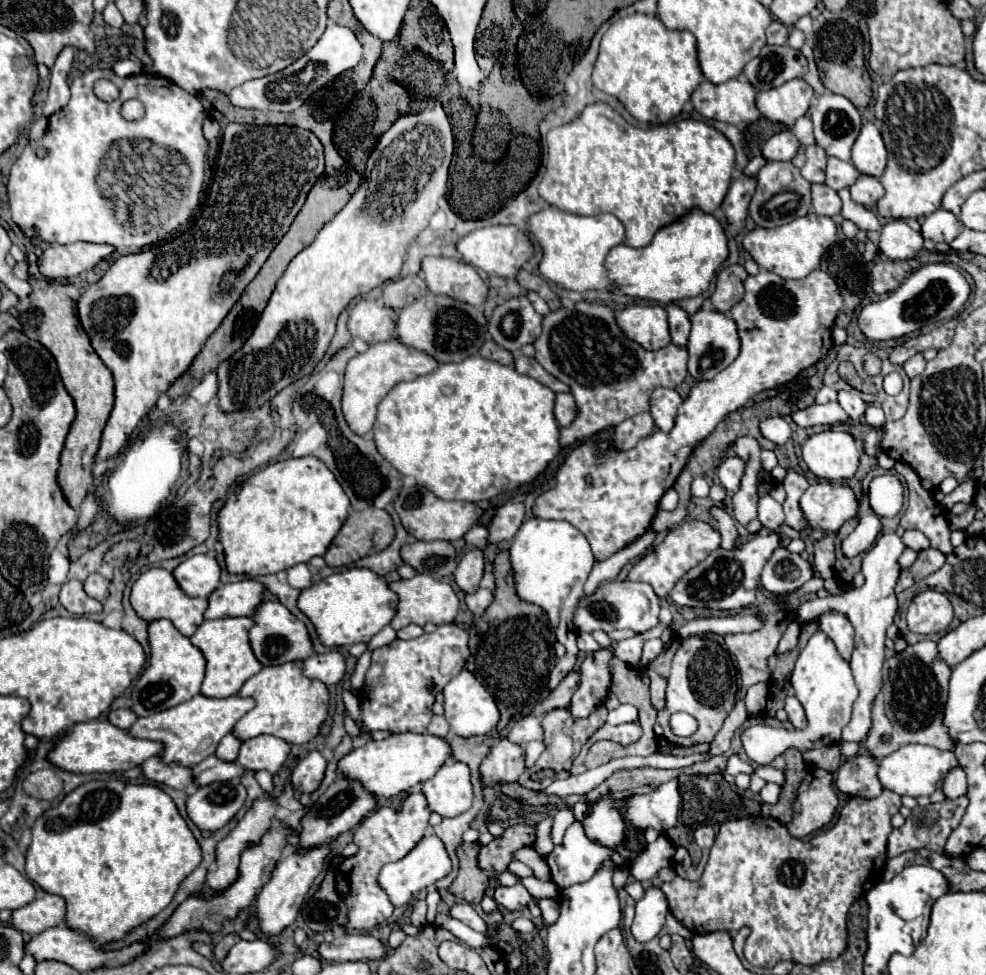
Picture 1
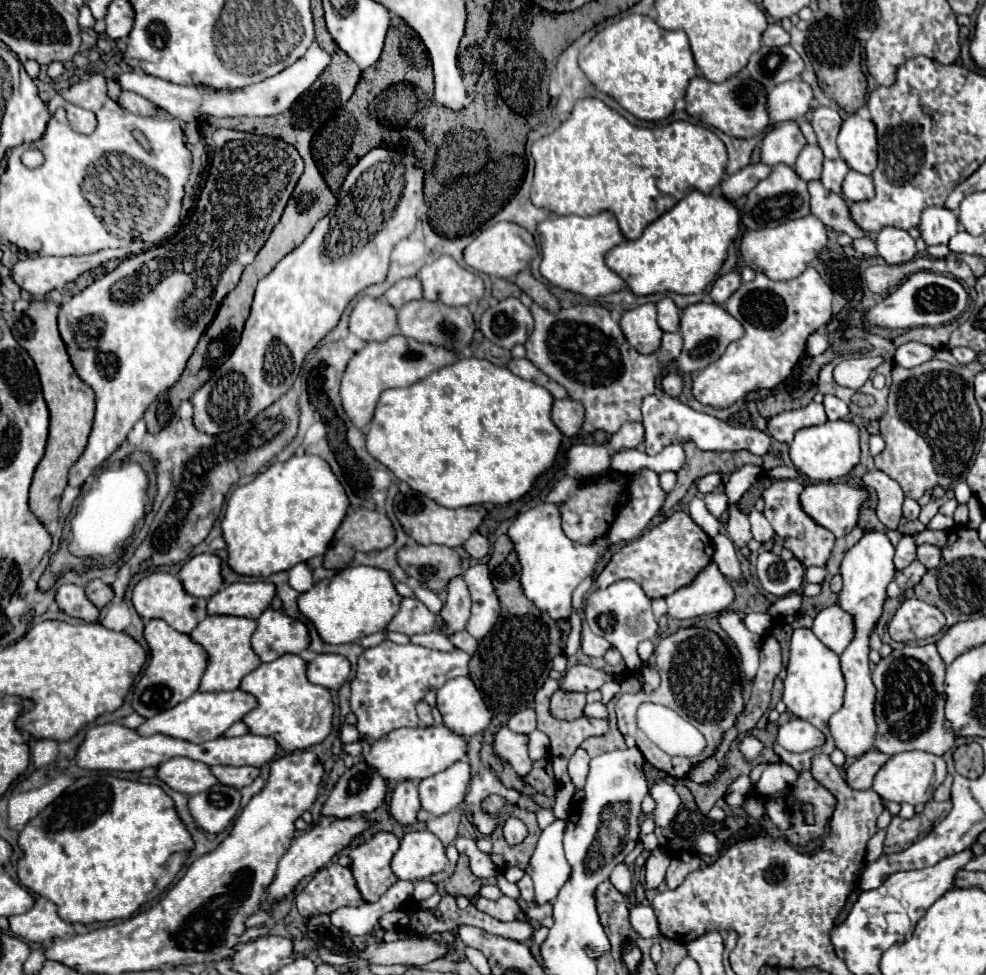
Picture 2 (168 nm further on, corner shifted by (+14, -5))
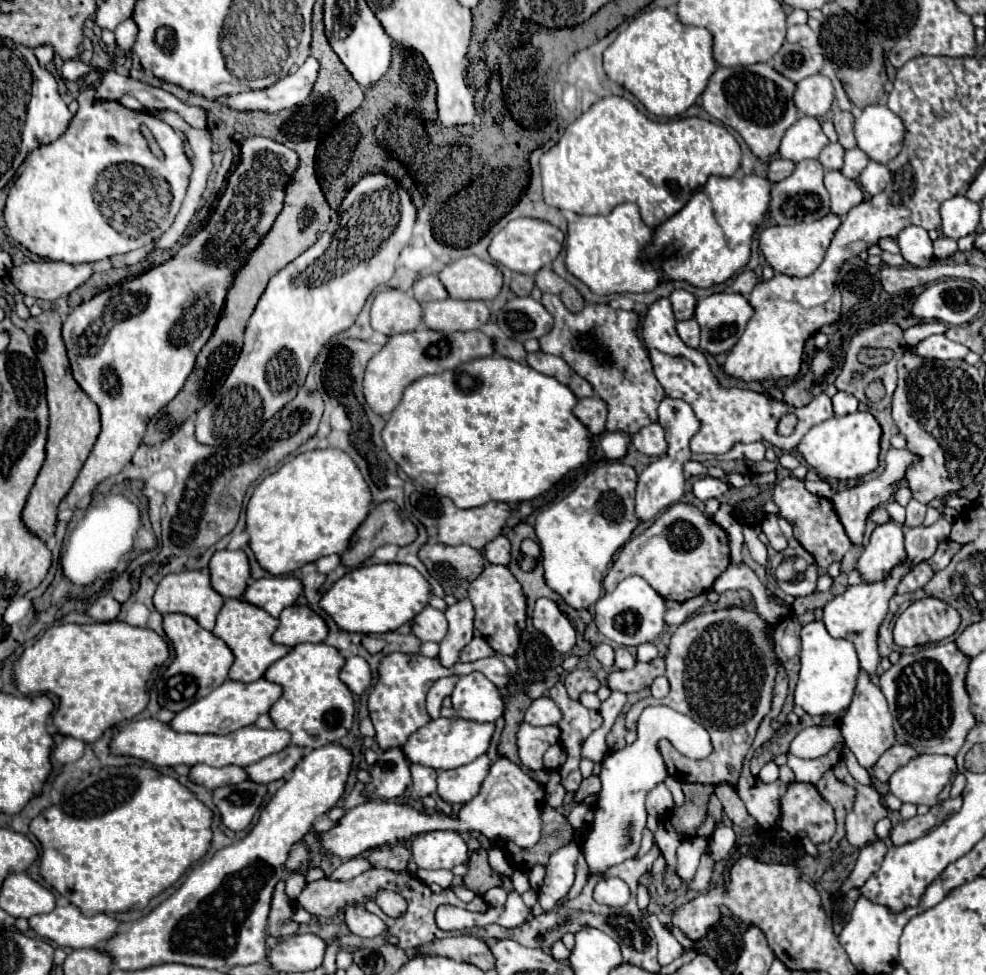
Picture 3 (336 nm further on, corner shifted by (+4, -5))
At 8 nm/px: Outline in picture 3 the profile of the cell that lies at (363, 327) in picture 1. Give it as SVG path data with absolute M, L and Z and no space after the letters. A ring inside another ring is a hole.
M386 290L374 298L372 328L386 336L412 332L422 326L422 304L402 290Z

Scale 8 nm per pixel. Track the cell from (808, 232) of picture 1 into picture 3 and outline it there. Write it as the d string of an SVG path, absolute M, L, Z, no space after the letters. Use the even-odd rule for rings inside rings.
M828 214L812 224L794 224L794 226L768 226L760 234L760 250L768 264L782 274L788 276L810 276L822 262L826 248L840 226L840 218L836 214Z

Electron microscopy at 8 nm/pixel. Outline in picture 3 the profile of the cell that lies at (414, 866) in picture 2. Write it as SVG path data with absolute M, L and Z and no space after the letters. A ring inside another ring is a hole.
M436 830L414 838L412 858L418 864L418 868L452 870L454 866L464 864L468 860L468 848L458 832Z

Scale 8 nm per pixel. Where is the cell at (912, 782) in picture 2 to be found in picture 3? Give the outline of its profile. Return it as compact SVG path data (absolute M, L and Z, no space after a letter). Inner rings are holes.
M920 754L904 768L892 774L890 792L902 802L934 806L948 798L948 788L956 776L956 762L952 756Z

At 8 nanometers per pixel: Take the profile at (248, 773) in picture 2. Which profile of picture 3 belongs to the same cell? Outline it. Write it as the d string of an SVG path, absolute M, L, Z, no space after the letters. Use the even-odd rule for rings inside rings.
M290 744L288 748L272 754L272 756L266 756L264 760L260 760L256 764L246 766L246 772L258 784L268 784L268 782L280 780L288 772L292 772L302 756L304 756L304 748Z

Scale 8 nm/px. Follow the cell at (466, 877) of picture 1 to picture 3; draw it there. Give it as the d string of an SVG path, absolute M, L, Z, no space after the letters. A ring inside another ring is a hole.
M478 848L472 852L468 860L468 872L464 876L464 884L474 890L478 896L484 896L494 886L502 886L502 878L490 868L488 864L488 852L484 848Z

